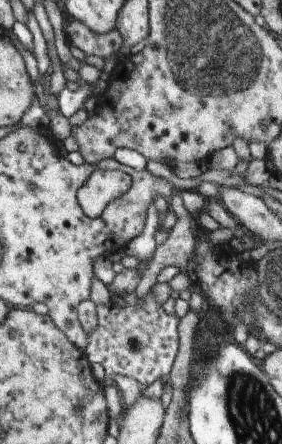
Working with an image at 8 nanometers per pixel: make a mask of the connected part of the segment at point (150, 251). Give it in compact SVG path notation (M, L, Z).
M155 203L148 207L144 230L138 237L132 239L123 250L123 254L134 256L143 262L150 263L155 250L156 241L154 235L158 228L158 211Z

